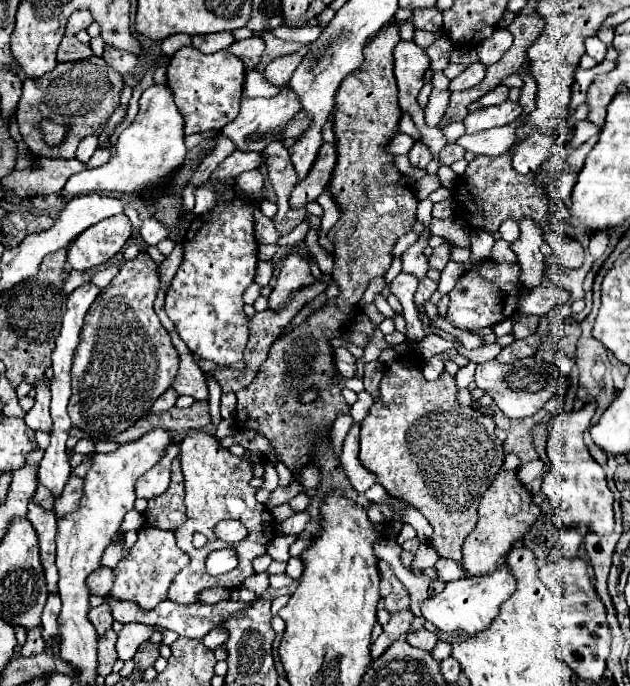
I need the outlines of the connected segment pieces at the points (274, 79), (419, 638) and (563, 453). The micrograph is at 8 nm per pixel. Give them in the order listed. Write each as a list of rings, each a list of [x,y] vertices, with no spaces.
[[[301,49],[299,52],[290,54],[294,56],[282,56],[276,58],[264,69],[264,76],[273,85],[281,87],[287,84],[295,68],[301,63],[309,49]]]
[[[421,628],[421,630],[417,630],[417,632],[407,634],[407,642],[409,642],[411,646],[415,646],[415,648],[421,648],[421,650],[431,652],[431,650],[435,648],[435,644],[437,644],[437,636],[435,636],[433,632],[427,632],[425,628]]]
[[[585,404],[575,414],[559,414],[549,422],[549,472],[543,478],[541,492],[553,506],[553,524],[563,528],[587,526],[589,532],[605,538],[613,532],[613,492],[605,478],[605,470],[593,460],[583,442],[583,432],[589,428],[595,404]]]

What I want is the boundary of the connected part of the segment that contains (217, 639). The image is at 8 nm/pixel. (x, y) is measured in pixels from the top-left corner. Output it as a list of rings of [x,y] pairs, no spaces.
[[[211,630],[209,634],[203,636],[203,644],[205,644],[205,648],[209,648],[209,650],[215,650],[221,642],[225,642],[225,634],[221,634],[219,630]]]

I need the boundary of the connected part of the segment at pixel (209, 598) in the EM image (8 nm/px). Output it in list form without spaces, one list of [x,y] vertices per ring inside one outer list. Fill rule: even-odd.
[[[209,588],[199,594],[199,602],[205,602],[205,604],[217,604],[227,598],[229,598],[229,590],[225,590],[225,588]]]

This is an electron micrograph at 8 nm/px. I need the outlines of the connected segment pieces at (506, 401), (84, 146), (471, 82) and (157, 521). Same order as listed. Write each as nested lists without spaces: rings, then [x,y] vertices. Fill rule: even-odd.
[[[523,358],[511,364],[501,364],[497,360],[489,360],[485,364],[477,366],[475,372],[475,382],[481,390],[485,390],[493,402],[499,406],[499,410],[507,416],[507,418],[529,418],[535,412],[539,412],[543,408],[543,404],[555,396],[555,394],[565,394],[569,380],[557,370],[555,364],[549,362],[541,362],[531,358]]]
[[[107,122],[102,124],[96,131],[95,134],[91,134],[85,137],[78,145],[76,158],[81,162],[87,162],[94,152],[98,149],[98,138],[99,135],[105,130]]]
[[[473,62],[473,64],[469,64],[465,68],[463,74],[459,74],[455,80],[451,80],[449,90],[467,90],[467,88],[479,84],[485,78],[485,72],[487,72],[487,66],[485,64]]]
[[[179,460],[173,462],[173,474],[171,484],[165,494],[155,496],[149,500],[145,518],[149,526],[161,528],[161,530],[177,530],[181,522],[185,522],[185,486],[183,486],[183,474]]]

